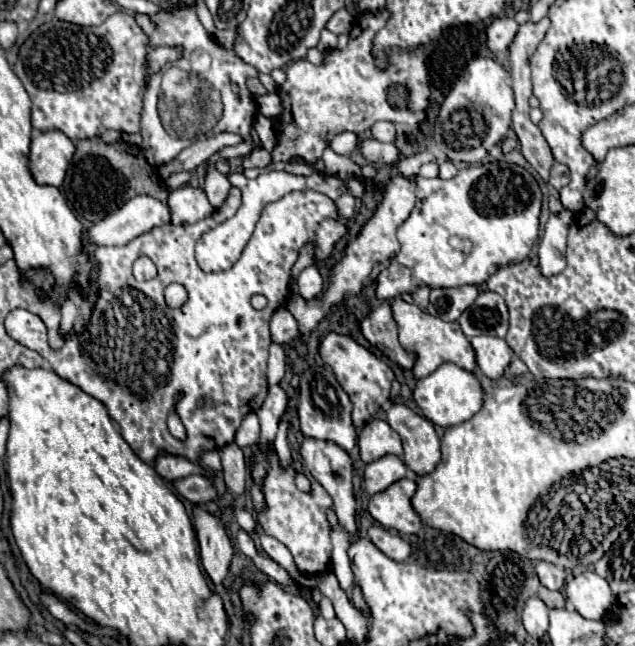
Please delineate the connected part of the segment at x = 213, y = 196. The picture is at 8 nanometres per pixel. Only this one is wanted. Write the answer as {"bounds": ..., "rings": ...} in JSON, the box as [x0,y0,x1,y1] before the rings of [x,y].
{"bounds":[204,157,230,209],"rings":[[[210,157],[208,163],[206,163],[206,183],[204,183],[204,189],[206,189],[206,197],[210,201],[210,205],[214,209],[218,209],[218,205],[222,205],[222,201],[226,199],[226,193],[230,191],[230,181],[226,179],[226,175],[218,173],[216,167],[216,157]]]}

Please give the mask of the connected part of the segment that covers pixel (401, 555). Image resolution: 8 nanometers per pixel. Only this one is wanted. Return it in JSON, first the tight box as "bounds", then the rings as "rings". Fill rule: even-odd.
{"bounds":[368,525,410,561],"rings":[[[374,525],[368,529],[368,539],[388,557],[394,561],[404,561],[410,555],[410,545],[396,533],[390,533],[388,529]]]}

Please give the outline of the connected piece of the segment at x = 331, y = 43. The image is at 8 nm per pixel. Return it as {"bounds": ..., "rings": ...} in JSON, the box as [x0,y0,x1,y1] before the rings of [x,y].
{"bounds":[316,29,336,53],"rings":[[[324,29],[322,31],[322,35],[320,35],[320,41],[318,41],[318,45],[316,45],[316,49],[318,51],[322,51],[322,53],[326,53],[326,51],[330,51],[330,49],[334,49],[336,47],[336,35],[334,33],[330,33],[328,29]]]}

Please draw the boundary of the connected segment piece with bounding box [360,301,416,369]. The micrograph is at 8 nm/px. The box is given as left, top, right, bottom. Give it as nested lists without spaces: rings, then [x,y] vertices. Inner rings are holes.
[[[380,303],[360,325],[362,335],[368,339],[370,345],[378,347],[392,363],[400,365],[402,369],[414,369],[416,353],[406,351],[398,341],[398,325],[392,315],[390,303]]]

